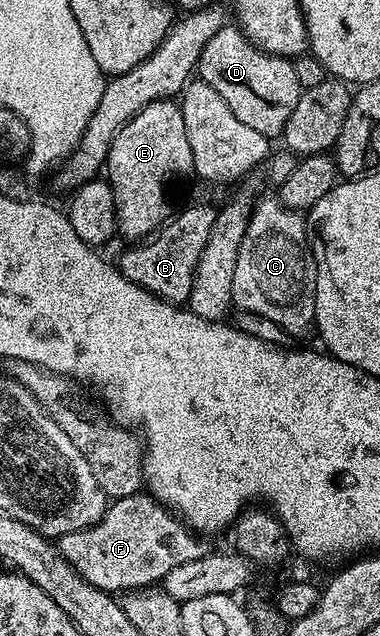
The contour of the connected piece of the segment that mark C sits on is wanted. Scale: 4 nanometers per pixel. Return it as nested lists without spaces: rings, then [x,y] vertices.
[[[272,197],[272,199],[257,200],[253,206],[252,216],[250,216],[246,233],[243,235],[242,247],[238,251],[238,263],[234,267],[234,283],[232,284],[232,303],[236,309],[245,309],[246,311],[254,311],[254,315],[263,315],[264,318],[270,319],[274,323],[278,323],[278,327],[286,330],[289,338],[296,339],[303,333],[312,333],[314,322],[316,320],[316,256],[312,253],[312,246],[308,239],[309,228],[305,218],[297,211],[286,208],[285,205]]]

